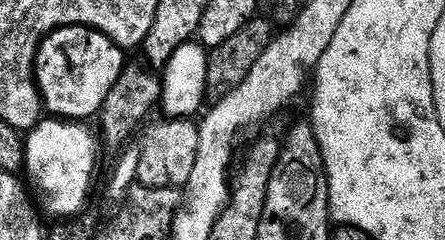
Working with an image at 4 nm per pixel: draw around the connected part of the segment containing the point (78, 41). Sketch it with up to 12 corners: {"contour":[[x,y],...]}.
{"contour":[[93,26],[45,35],[36,75],[46,95],[99,108],[125,50]]}

